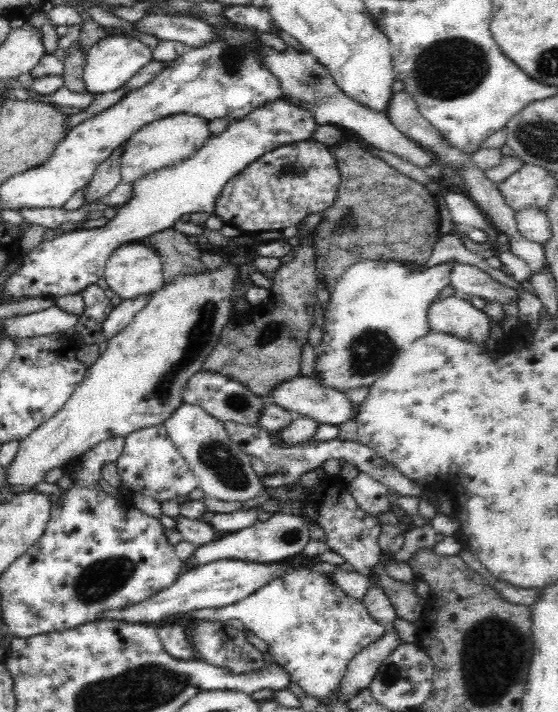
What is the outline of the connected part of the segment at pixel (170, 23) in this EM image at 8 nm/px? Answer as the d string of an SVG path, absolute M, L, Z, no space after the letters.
M145 14L132 24L138 32L151 34L160 41L182 41L186 48L198 48L216 41L219 34L202 19L186 15Z

